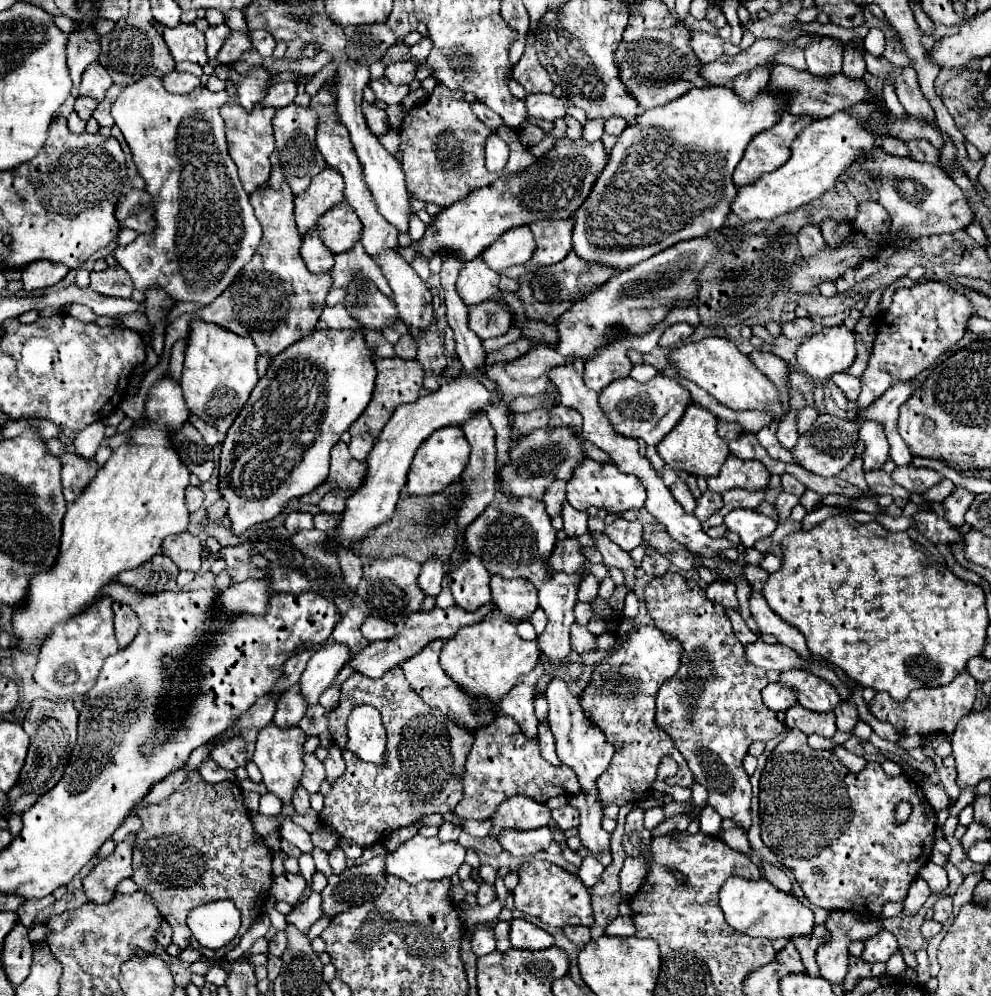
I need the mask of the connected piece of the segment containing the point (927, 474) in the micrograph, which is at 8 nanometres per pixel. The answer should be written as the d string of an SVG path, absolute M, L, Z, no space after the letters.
M914 465L896 467L890 477L898 485L902 485L906 491L916 491L916 493L922 493L944 479L944 475L934 471L934 469L916 469Z

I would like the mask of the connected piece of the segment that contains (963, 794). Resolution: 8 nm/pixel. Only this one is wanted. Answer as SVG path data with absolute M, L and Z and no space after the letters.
M968 787L960 792L956 803L950 807L949 813L952 816L958 816L959 813L974 800L975 788Z

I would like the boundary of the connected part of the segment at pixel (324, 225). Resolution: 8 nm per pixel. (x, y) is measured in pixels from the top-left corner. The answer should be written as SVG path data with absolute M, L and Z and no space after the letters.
M342 201L340 205L324 213L324 217L320 217L316 231L332 253L344 253L350 251L356 241L360 241L362 223L356 217L354 209L346 201Z

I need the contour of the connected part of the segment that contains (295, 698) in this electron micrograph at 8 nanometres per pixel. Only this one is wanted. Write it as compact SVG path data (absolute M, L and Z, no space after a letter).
M292 685L290 689L286 689L276 703L276 715L274 715L274 723L278 727L290 727L290 725L298 725L298 721L304 717L306 713L306 705L304 705L304 697L300 697L300 685Z

